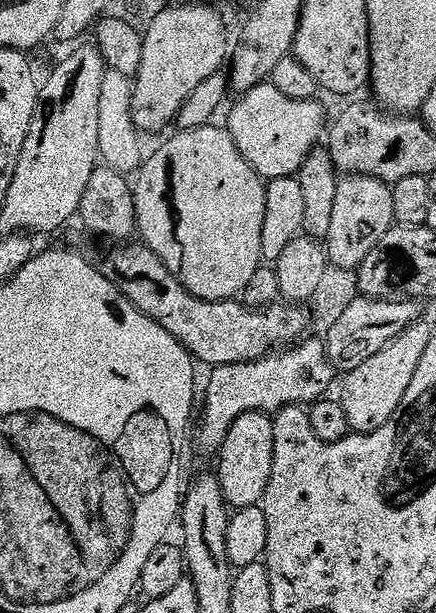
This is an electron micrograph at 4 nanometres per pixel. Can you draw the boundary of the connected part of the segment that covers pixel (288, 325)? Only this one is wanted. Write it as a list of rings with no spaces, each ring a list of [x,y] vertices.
[[[136,243],[132,249],[115,248],[117,249],[108,255],[107,262],[101,265],[101,272],[109,279],[109,283],[117,286],[146,317],[153,319],[153,323],[165,327],[165,331],[169,331],[173,339],[177,339],[191,352],[196,362],[203,364],[204,361],[207,367],[256,361],[267,356],[268,353],[296,344],[306,334],[303,333],[307,329],[307,313],[303,310],[306,308],[298,304],[276,303],[252,308],[250,305],[244,305],[239,299],[206,301],[188,293],[187,288],[169,271],[169,267],[165,267],[165,263],[161,263],[159,256],[146,245]]]

